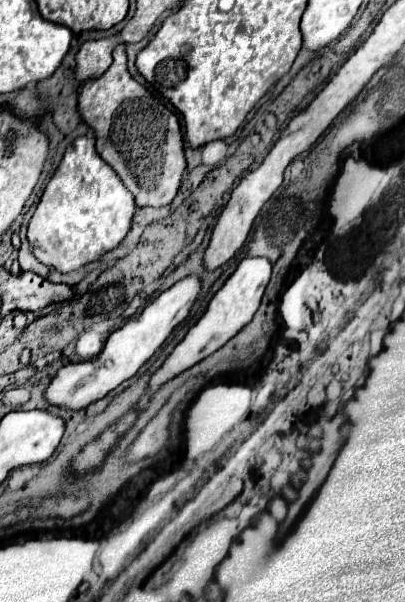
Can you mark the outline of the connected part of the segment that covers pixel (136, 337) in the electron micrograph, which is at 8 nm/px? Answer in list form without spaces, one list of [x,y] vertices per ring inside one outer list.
[[[195,274],[179,280],[169,290],[161,292],[159,298],[155,298],[149,306],[145,306],[145,310],[137,318],[129,320],[123,328],[109,334],[105,348],[97,358],[89,362],[77,362],[77,364],[63,366],[53,378],[53,382],[49,384],[49,388],[45,390],[49,404],[79,410],[103,398],[107,392],[111,392],[121,382],[129,380],[155,354],[155,350],[169,338],[169,334],[181,322],[185,322],[199,294],[201,294],[201,280]]]

